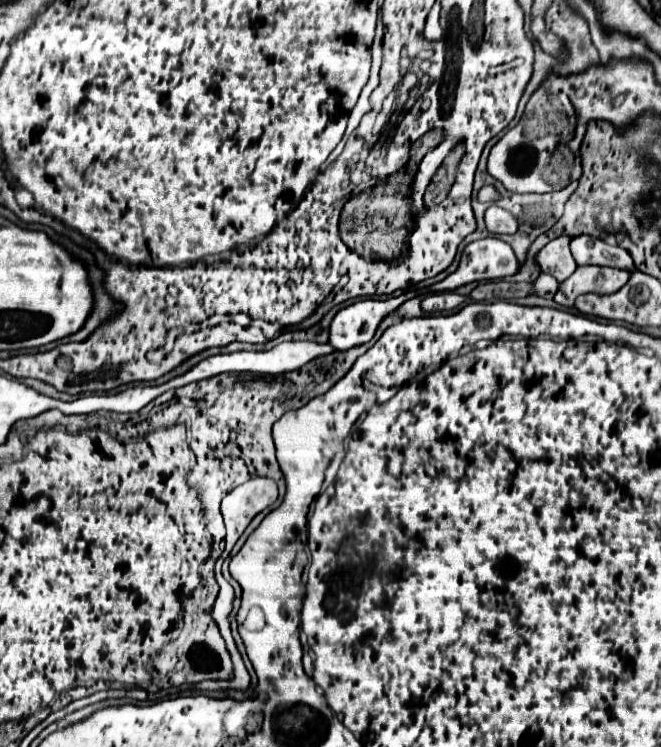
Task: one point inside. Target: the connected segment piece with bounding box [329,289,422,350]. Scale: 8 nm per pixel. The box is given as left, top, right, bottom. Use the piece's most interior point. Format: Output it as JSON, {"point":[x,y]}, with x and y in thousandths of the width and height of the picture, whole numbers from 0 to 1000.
{"point":[536,435]}

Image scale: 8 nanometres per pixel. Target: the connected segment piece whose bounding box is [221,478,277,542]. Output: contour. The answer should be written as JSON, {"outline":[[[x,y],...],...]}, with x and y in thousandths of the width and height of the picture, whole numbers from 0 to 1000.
{"outline":[[[383,640],[359,651],[334,672],[334,688],[343,707],[343,726],[359,726],[374,701],[419,669],[419,648],[410,640]]]}

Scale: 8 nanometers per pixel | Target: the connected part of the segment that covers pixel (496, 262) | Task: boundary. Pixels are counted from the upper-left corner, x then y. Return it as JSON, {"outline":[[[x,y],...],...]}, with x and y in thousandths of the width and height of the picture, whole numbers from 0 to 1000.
{"outline":[[[740,316],[722,324],[713,324],[694,351],[694,359],[679,367],[670,378],[651,384],[652,391],[663,392],[691,388],[694,383],[731,375],[758,375],[782,367],[788,359],[776,335],[767,324]]]}

